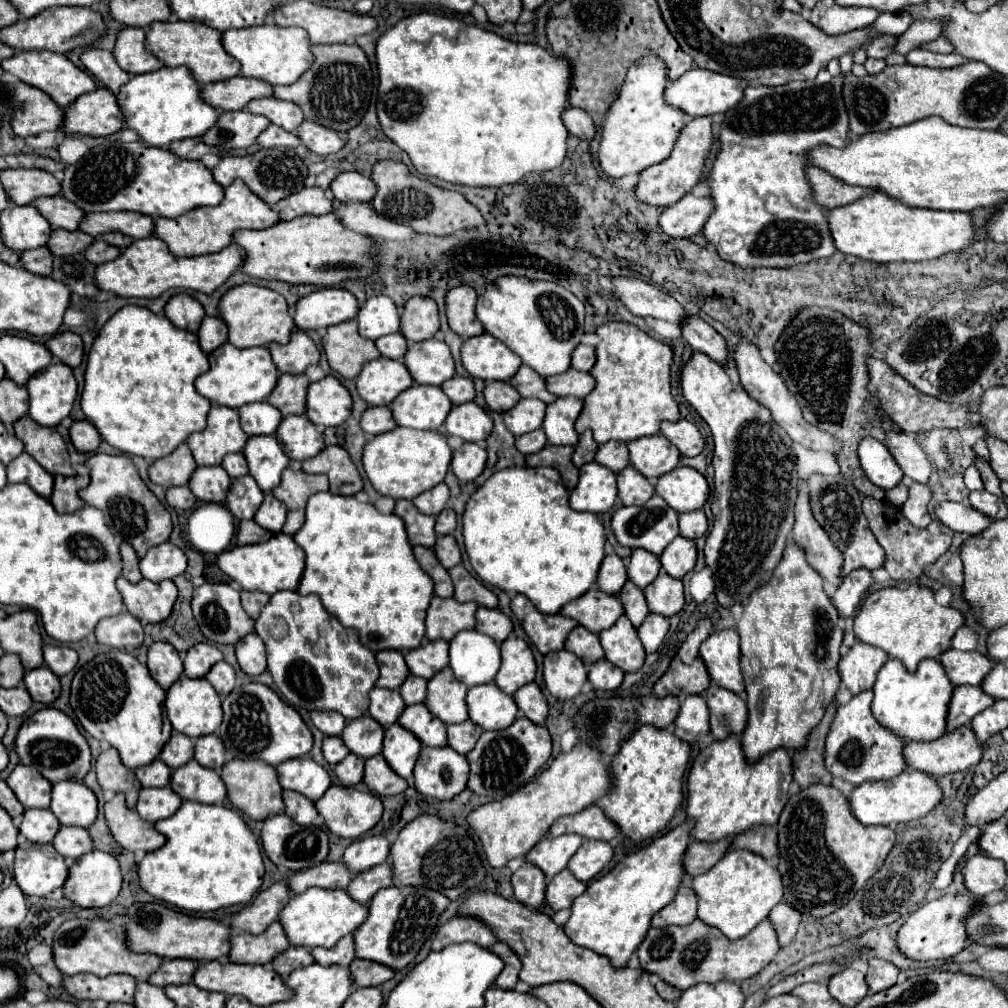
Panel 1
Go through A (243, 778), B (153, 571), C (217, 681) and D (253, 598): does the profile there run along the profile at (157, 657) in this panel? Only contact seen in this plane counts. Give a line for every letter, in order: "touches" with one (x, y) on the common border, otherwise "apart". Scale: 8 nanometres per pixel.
A: apart
B: apart
C: apart
D: apart

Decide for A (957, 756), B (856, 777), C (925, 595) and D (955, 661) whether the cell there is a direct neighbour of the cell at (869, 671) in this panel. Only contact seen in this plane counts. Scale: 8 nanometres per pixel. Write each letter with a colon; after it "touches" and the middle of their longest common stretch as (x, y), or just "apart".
A: apart
B: touches (864, 691)
C: touches (875, 647)
D: apart

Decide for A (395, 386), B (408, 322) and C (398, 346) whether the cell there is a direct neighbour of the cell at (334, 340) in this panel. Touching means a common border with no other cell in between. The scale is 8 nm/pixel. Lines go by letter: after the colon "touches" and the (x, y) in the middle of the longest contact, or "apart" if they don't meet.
A: touches (365, 362)
B: apart
C: touches (377, 348)

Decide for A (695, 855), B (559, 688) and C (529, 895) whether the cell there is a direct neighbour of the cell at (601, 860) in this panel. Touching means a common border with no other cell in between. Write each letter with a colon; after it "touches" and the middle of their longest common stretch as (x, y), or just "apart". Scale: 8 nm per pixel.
A: apart
B: apart
C: apart

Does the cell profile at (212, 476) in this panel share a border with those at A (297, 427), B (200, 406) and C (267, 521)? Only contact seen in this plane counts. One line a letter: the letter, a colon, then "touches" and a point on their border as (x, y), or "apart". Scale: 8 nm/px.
A: apart
B: apart
C: apart

